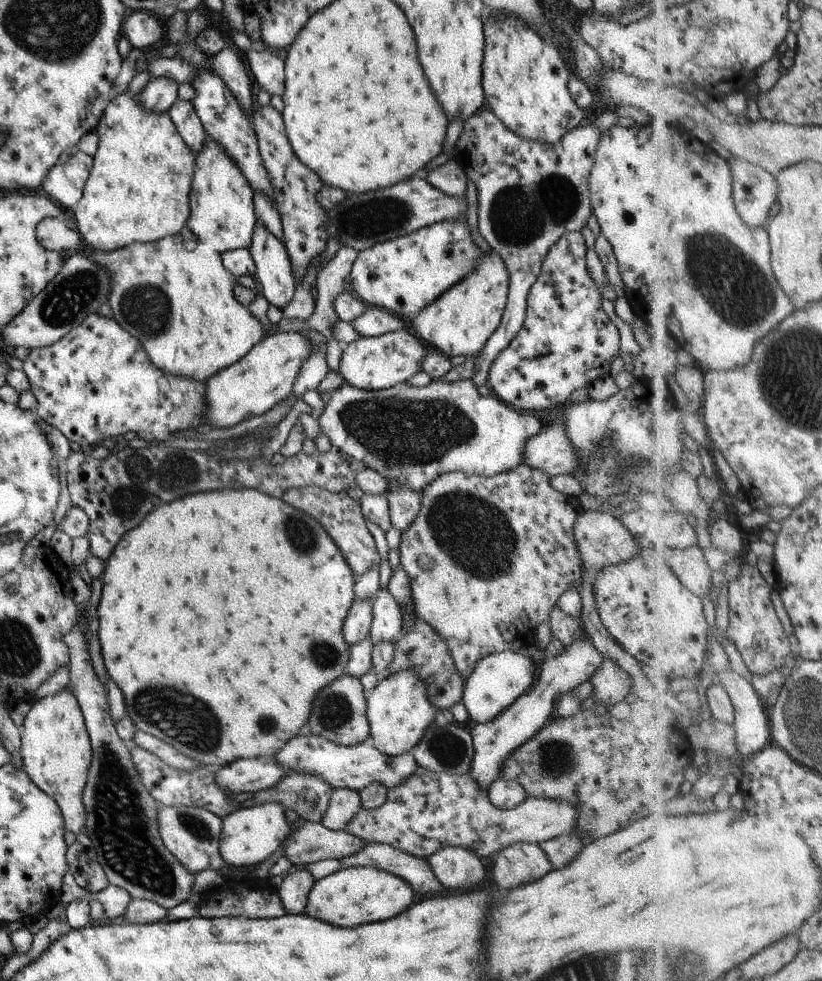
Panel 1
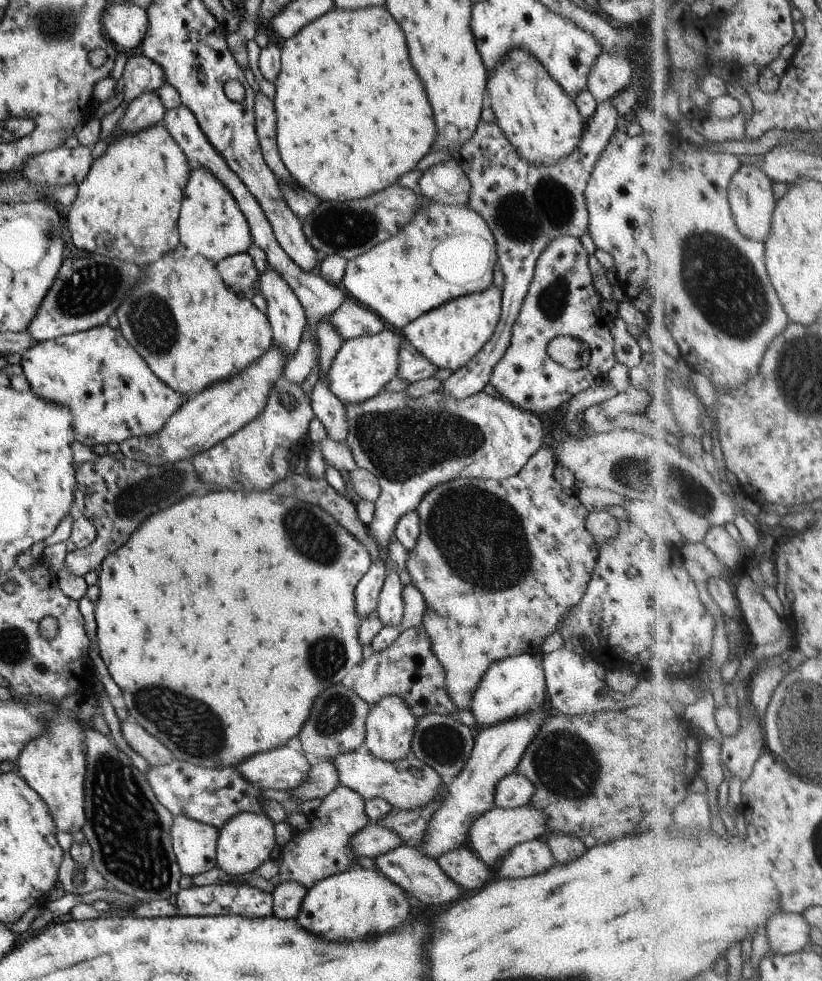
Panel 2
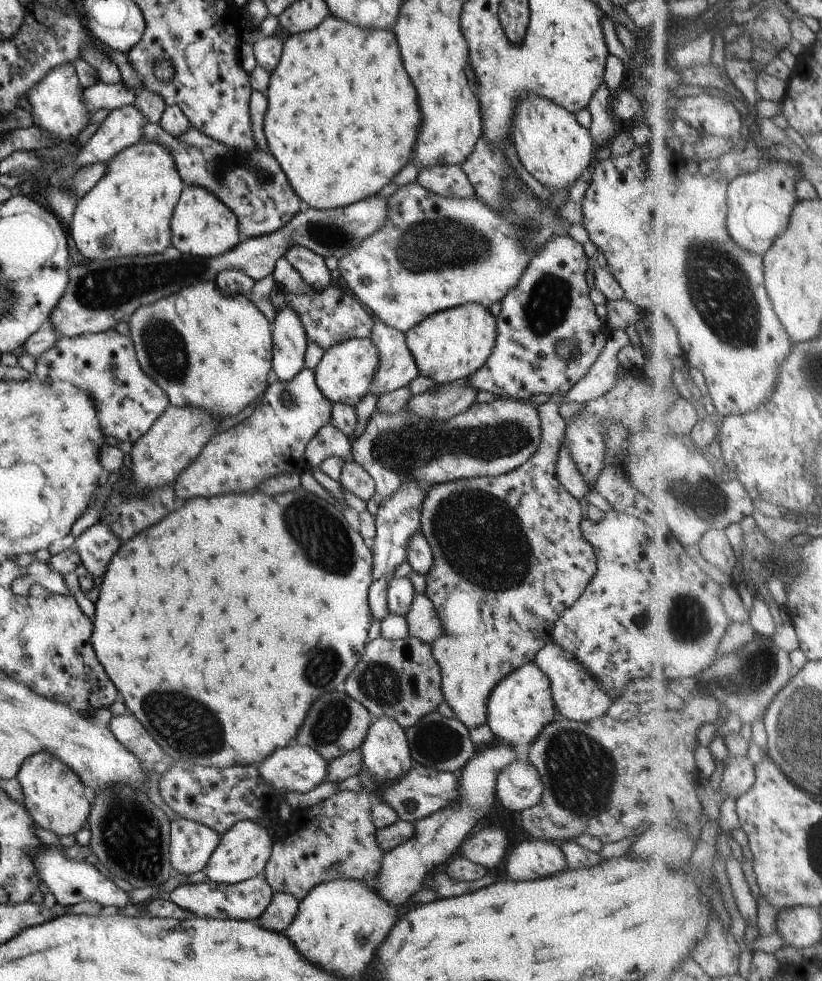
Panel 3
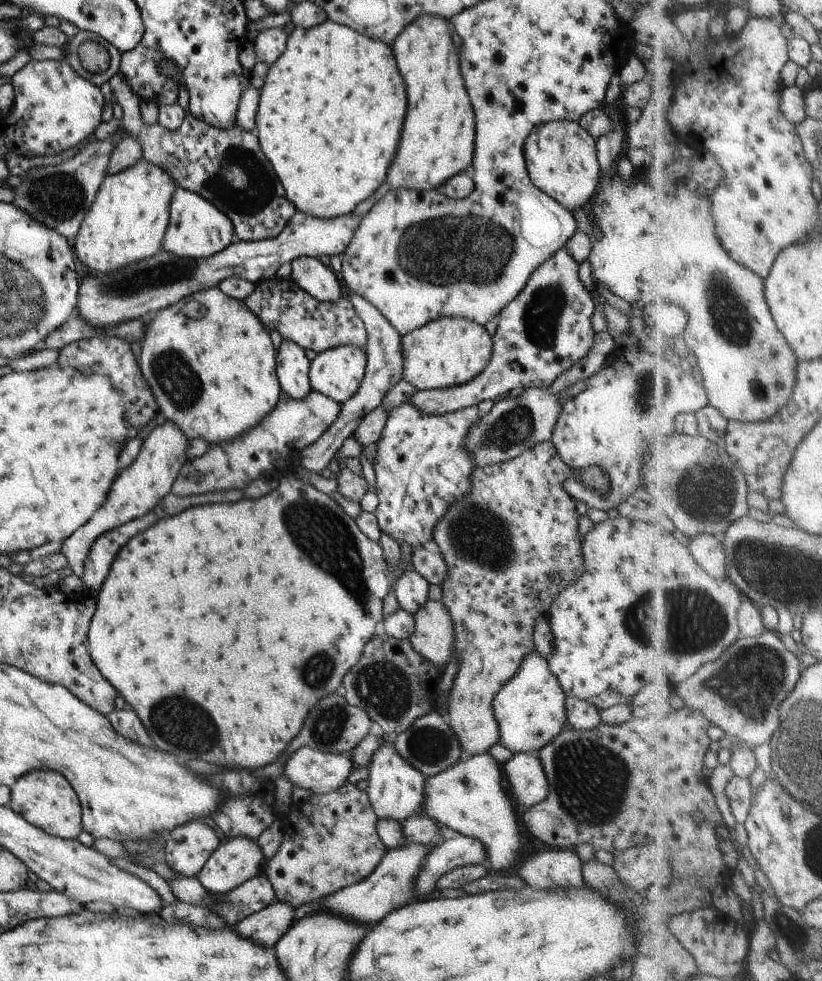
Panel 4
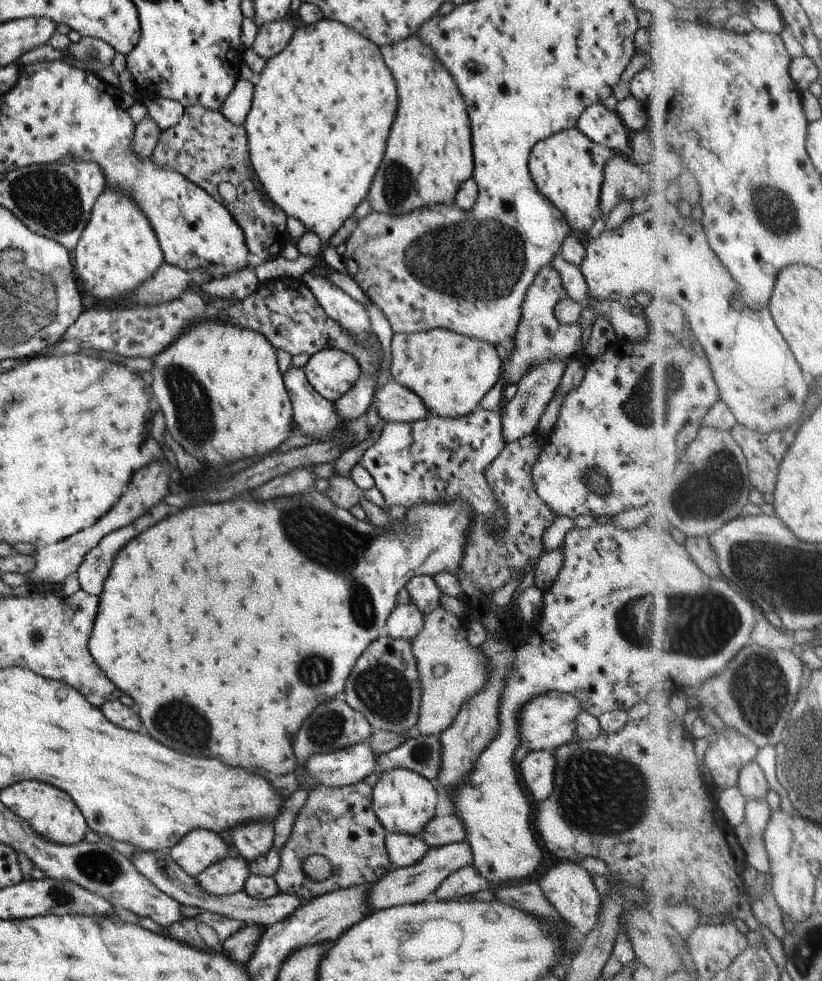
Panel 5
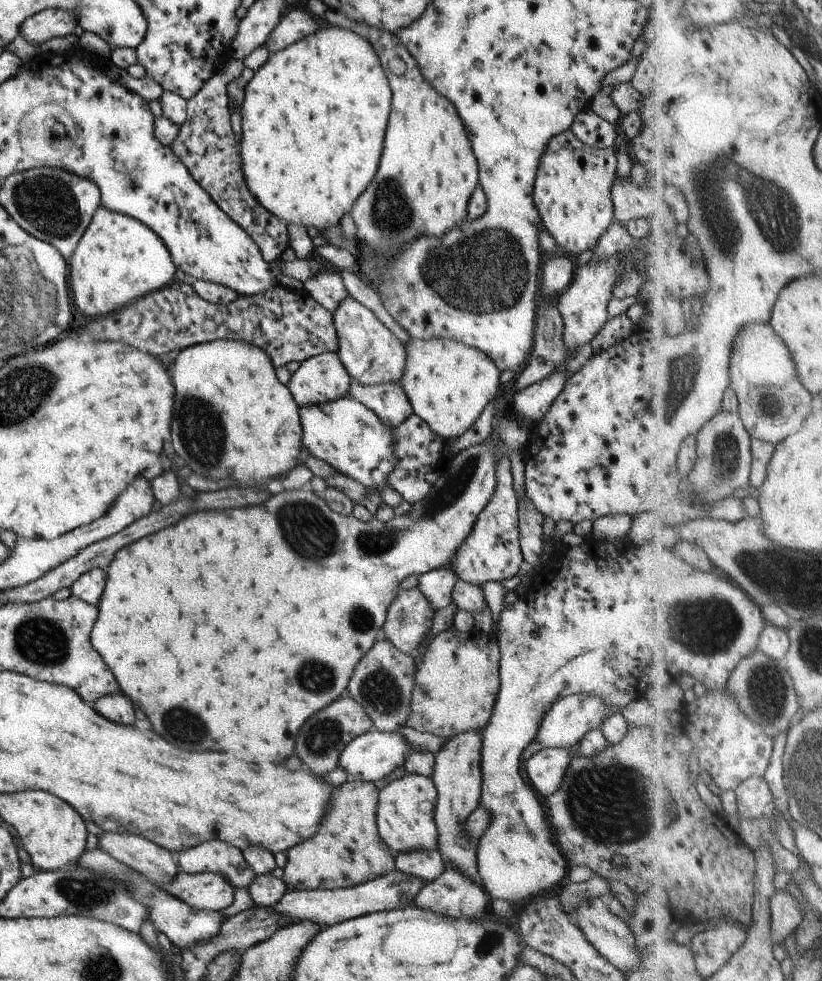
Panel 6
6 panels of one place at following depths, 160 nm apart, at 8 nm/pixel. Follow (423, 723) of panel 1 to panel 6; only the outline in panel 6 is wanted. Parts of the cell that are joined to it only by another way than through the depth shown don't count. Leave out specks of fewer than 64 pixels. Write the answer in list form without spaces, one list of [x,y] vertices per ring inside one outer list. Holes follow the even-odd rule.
[[[407,774],[378,790],[375,810],[379,838],[392,855],[407,854],[411,850],[433,850],[437,847],[437,830],[433,820],[436,791],[430,777]]]

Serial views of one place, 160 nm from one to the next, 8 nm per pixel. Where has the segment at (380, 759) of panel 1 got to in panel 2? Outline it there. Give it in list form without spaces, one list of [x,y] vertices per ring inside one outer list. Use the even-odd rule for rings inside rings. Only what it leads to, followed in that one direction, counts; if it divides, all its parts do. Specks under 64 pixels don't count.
[[[359,748],[353,752],[337,754],[331,759],[338,775],[338,785],[345,786],[359,794],[364,800],[381,798],[387,802],[393,810],[413,810],[413,808],[427,808],[429,802],[435,800],[437,790],[441,788],[441,776],[437,772],[415,758],[409,752],[405,758],[399,758],[395,762],[383,762],[369,754],[365,748]]]

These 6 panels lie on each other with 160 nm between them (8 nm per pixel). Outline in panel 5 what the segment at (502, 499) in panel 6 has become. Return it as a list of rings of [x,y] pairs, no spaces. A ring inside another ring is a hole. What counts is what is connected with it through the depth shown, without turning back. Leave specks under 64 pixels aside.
[[[477,406],[465,418],[441,418],[428,414],[423,420],[415,422],[384,424],[377,440],[365,449],[358,463],[373,479],[374,487],[381,493],[387,509],[391,506],[401,506],[408,511],[411,507],[423,503],[432,505],[438,501],[453,501],[457,498],[466,503],[475,515],[485,517],[492,533],[500,533],[504,527],[504,513],[494,501],[483,471],[500,453],[504,444],[501,440],[501,416]]]

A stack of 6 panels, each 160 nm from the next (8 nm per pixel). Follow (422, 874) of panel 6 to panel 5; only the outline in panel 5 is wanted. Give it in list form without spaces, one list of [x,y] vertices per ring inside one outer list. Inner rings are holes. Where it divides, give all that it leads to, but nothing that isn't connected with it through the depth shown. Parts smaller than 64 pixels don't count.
[[[387,831],[384,841],[393,868],[415,864],[415,861],[418,861],[428,849],[421,838],[408,834]]]

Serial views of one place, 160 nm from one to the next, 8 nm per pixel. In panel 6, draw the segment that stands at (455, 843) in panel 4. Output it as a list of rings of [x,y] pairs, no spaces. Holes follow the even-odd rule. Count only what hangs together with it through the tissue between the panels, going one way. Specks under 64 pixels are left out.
[[[394,869],[374,880],[353,887],[287,891],[283,894],[283,898],[270,908],[277,916],[287,916],[295,921],[309,920],[317,926],[325,928],[365,914],[407,908],[412,905],[412,899],[417,896],[417,892],[424,884],[423,880],[419,880],[415,876],[407,876],[407,874]]]

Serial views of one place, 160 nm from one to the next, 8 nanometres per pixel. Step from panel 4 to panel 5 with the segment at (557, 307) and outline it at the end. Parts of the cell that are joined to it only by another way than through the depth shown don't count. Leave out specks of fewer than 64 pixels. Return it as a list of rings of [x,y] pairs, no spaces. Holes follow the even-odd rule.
[[[547,263],[529,284],[521,302],[521,318],[517,322],[517,330],[513,334],[513,344],[508,347],[509,356],[501,363],[502,388],[510,384],[516,384],[517,380],[525,374],[525,370],[533,364],[541,364],[545,360],[563,360],[570,362],[579,356],[581,352],[581,331],[579,325],[561,325],[553,315],[553,306],[559,300],[565,300],[567,293],[559,280],[559,274]],[[390,378],[375,389],[371,404],[384,424],[415,422],[423,420],[429,414],[423,402],[411,390],[403,388]]]

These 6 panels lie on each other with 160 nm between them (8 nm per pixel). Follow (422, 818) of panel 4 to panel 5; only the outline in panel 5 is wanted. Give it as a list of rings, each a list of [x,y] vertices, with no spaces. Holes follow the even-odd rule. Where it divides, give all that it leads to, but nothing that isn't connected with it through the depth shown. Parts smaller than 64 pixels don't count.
[[[456,814],[433,815],[417,836],[427,847],[438,847],[465,840],[461,821]]]

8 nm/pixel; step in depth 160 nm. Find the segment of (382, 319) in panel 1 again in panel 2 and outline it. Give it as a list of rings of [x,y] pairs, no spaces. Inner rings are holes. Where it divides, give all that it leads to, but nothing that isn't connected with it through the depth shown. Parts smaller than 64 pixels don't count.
[[[352,298],[343,300],[341,306],[327,318],[342,341],[382,332],[386,326],[371,310]]]

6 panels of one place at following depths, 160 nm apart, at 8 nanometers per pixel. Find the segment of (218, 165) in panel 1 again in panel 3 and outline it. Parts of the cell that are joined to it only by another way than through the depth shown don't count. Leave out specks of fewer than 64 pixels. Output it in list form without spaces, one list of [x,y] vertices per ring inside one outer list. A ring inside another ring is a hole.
[[[184,185],[170,218],[171,244],[179,252],[195,257],[221,256],[239,243],[235,215],[205,188]]]

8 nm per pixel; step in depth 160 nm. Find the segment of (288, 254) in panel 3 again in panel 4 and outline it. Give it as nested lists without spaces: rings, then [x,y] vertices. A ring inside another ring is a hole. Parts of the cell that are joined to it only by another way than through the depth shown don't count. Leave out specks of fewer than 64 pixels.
[[[297,257],[290,261],[290,278],[301,290],[318,301],[329,302],[339,298],[338,275],[316,257]]]

